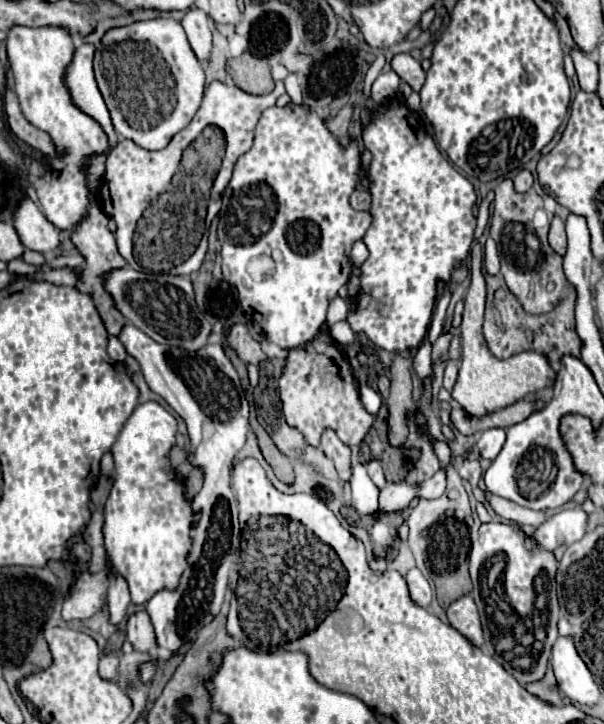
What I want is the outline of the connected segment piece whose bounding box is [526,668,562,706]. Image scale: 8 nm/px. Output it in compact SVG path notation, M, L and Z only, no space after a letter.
M548 668L548 674L544 676L544 680L528 684L526 690L530 694L538 696L540 700L546 700L546 704L554 704L554 706L562 704L562 698L560 698L560 692L558 692L558 684L556 684L556 678L554 678L554 674L552 674L550 668Z

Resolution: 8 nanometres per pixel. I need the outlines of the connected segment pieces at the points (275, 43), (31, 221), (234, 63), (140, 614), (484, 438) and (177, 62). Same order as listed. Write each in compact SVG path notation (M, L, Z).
M274 10L266 12L250 26L250 52L256 56L270 56L272 52L286 46L288 40L290 28L286 20Z
M26 198L14 212L14 226L22 244L28 250L56 256L60 254L62 232L46 220L46 216L36 208L36 204L30 198Z
M252 54L232 58L228 60L228 74L232 76L234 84L244 92L266 94L274 90L274 80L264 58L256 58Z
M138 610L138 612L134 612L134 614L128 616L126 634L128 634L128 640L132 642L134 650L152 652L156 648L152 622L150 622L150 616L146 614L146 610Z
M492 428L482 432L482 436L478 438L476 446L480 450L482 458L490 458L494 460L494 456L498 456L498 452L502 450L502 444L506 442L506 430L502 428Z
M172 18L134 22L106 32L102 50L94 56L94 72L106 106L128 108L112 110L120 112L112 116L119 139L130 139L150 151L165 148L172 134L190 124L204 94L202 66L186 40L182 24Z

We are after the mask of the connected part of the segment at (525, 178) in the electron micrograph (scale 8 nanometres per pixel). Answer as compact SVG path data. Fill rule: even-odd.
M522 170L514 176L514 190L516 192L528 192L530 186L532 186L532 174L528 170Z

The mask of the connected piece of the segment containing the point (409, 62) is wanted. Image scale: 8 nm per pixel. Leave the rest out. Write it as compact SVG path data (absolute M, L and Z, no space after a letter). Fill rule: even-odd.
M398 54L392 58L392 68L402 80L406 80L412 86L414 92L420 92L426 80L426 72L422 70L418 60L414 60L410 54Z

